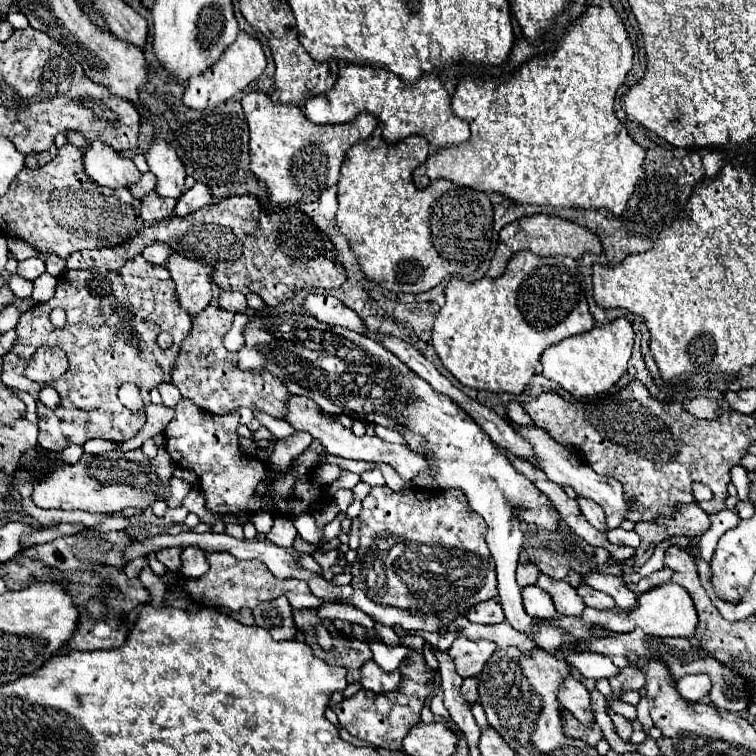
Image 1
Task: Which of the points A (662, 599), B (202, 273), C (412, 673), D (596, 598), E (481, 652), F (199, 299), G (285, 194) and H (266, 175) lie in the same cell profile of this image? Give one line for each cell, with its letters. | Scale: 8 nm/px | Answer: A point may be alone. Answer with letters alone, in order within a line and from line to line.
A
B F
C
D
E
G H

